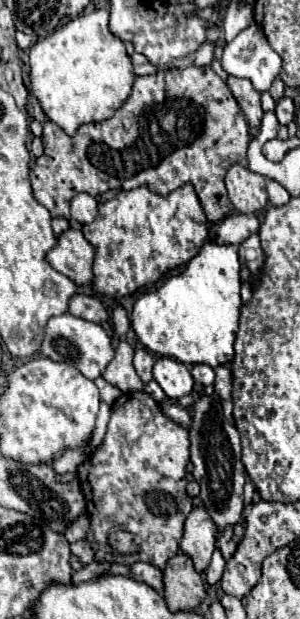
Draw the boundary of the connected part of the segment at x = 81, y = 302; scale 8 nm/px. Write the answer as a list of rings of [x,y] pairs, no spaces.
[[[74,295],[68,305],[68,313],[74,317],[82,317],[92,323],[102,323],[108,319],[108,313],[98,297],[92,295]]]

